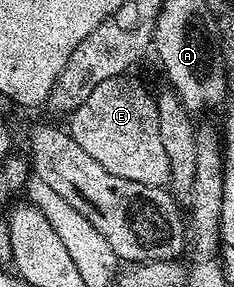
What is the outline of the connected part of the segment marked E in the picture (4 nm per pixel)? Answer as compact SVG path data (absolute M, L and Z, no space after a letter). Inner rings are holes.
M124 75L97 83L89 99L70 114L69 132L105 171L121 175L121 179L133 179L133 183L163 187L171 176L165 147L161 147L161 131L157 128L155 97L141 82L129 78Z

